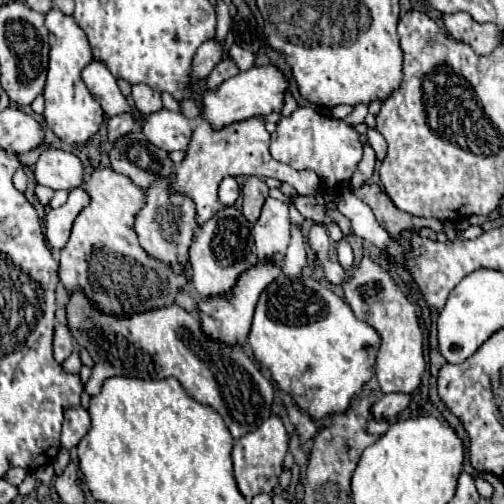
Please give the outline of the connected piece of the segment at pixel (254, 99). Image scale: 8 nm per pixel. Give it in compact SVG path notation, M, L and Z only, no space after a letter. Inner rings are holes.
M251 67L247 71L239 71L235 77L225 79L217 91L205 91L201 97L201 117L213 127L213 129L223 129L231 123L245 121L251 117L265 117L271 111L281 111L283 107L283 93L287 91L287 79L283 73L273 67Z

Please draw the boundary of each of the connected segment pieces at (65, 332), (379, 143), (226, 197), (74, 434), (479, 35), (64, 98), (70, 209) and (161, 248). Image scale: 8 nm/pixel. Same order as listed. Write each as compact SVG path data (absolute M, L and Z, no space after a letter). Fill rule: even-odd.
M63 315L55 321L55 335L53 335L53 353L55 353L55 359L57 363L63 363L71 351L75 349L75 343L73 343L73 337L69 335L69 329L65 325L65 319Z
M369 127L369 129L367 129L367 139L369 139L371 147L375 149L377 159L379 159L379 161L383 161L383 159L385 159L385 155L387 155L387 147L385 147L385 139L383 139L383 135L381 135L377 129Z
M225 177L219 185L219 201L221 205L235 205L237 197L239 197L241 189L239 189L239 183L235 177Z
M69 407L65 409L63 431L61 431L61 447L71 449L79 443L79 439L89 431L89 413L83 407Z
M465 11L443 15L443 23L453 39L471 45L477 55L489 55L501 43L501 31L497 29L497 25L477 23Z
M57 9L45 13L45 27L49 31L49 67L47 67L47 85L45 85L45 121L47 127L63 141L83 145L91 135L95 135L103 123L101 105L93 99L85 83L81 81L81 71L93 59L89 51L89 41L77 23L63 15Z
M75 187L69 191L69 199L65 201L65 205L61 205L57 209L49 209L45 227L47 227L47 243L51 245L51 249L59 251L67 245L67 239L71 233L71 223L79 215L81 207L85 207L85 203L89 203L85 189Z
M159 177L145 189L145 205L135 215L135 233L139 239L139 245L145 249L145 253L157 261L167 263L173 273L183 273L187 279L191 279L191 271L187 267L189 263L189 247L193 243L193 235L197 225L195 219L195 203L191 197L183 193L169 193L171 177Z

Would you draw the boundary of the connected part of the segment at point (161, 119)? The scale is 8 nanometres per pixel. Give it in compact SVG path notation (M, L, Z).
M161 109L149 115L143 123L145 137L163 151L187 151L191 139L191 123L181 111Z

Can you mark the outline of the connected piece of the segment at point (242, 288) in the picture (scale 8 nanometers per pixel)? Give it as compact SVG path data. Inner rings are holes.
M271 259L257 261L253 267L249 267L247 271L241 273L241 277L237 279L235 287L229 293L213 295L213 297L207 297L207 299L199 299L197 301L197 315L199 315L199 321L201 321L203 335L207 335L213 341L221 341L225 345L241 345L243 341L247 341L257 299L259 299L261 291L279 273L281 273L281 265L277 261L271 261Z

